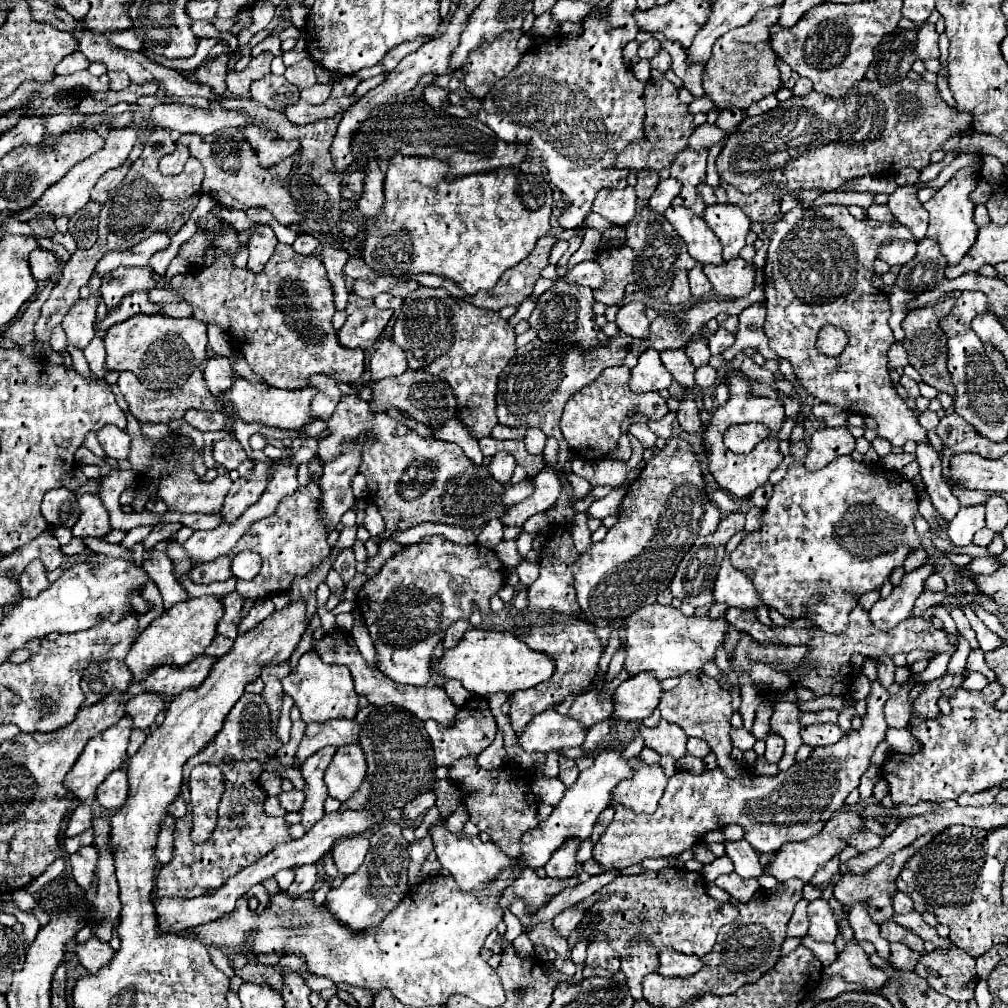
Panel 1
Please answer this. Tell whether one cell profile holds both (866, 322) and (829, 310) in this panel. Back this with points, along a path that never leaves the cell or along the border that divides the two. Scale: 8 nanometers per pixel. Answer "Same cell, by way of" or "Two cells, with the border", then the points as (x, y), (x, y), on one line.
Same cell, by way of (849, 309)

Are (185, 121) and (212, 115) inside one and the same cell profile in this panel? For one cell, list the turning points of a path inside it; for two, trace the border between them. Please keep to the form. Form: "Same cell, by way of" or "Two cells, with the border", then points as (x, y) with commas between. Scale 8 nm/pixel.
Same cell, by way of (199, 122)

